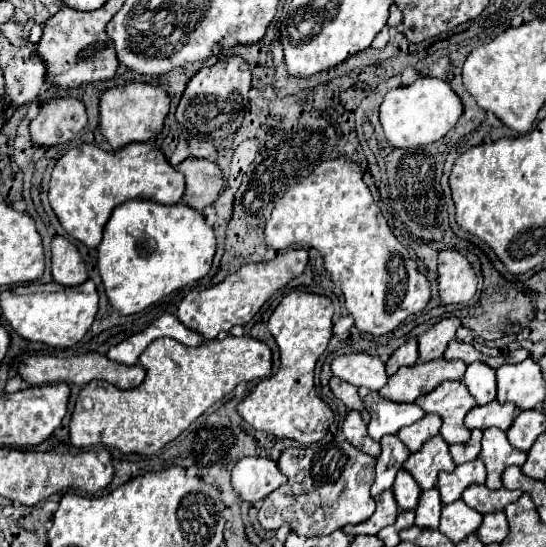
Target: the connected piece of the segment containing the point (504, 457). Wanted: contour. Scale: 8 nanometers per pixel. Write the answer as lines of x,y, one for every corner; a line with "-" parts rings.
490,427
490,429
484,429
480,459
484,461
486,471
488,471
486,487
502,489
502,471
510,465
522,465
526,461
526,453
520,449
516,451
510,445
506,431

